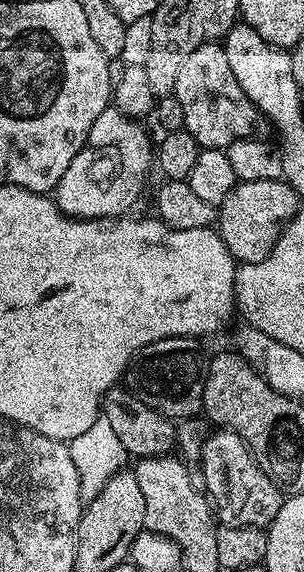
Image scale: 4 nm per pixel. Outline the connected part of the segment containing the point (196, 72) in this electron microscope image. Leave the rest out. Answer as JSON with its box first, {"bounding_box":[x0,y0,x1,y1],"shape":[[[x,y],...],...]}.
{"bounding_box":[173,43,259,149],"shape":[[[220,43],[204,44],[199,50],[194,50],[184,61],[179,70],[179,78],[175,81],[173,95],[179,98],[183,106],[184,131],[192,134],[195,142],[202,148],[227,149],[236,140],[248,140],[254,135],[259,121],[257,107],[243,94],[243,86],[235,82],[235,74],[231,74],[231,65],[227,62],[227,54]]]}

